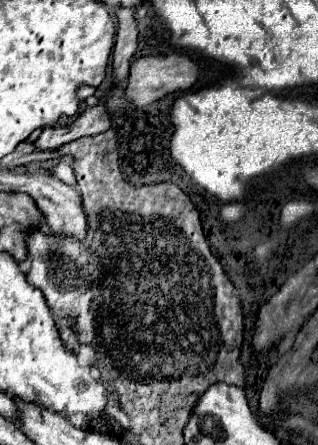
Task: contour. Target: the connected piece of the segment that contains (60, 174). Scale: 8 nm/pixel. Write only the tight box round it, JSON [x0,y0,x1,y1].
[52,164,78,186]

